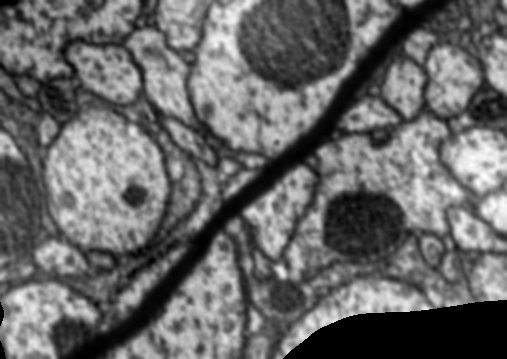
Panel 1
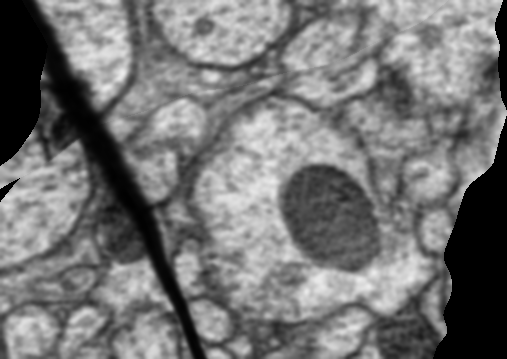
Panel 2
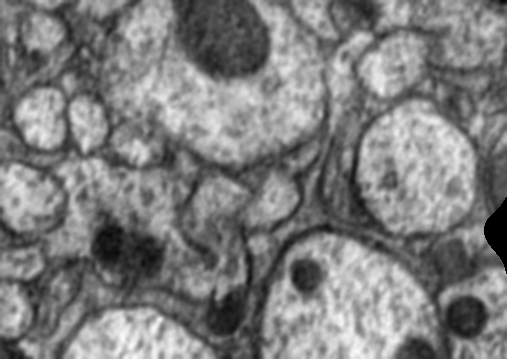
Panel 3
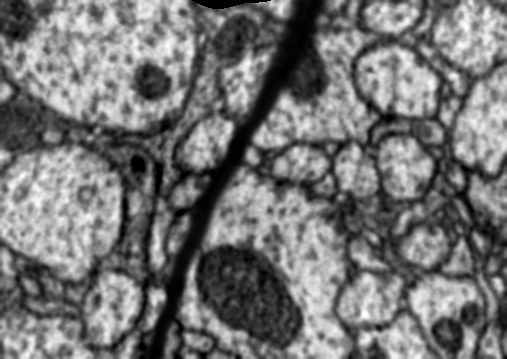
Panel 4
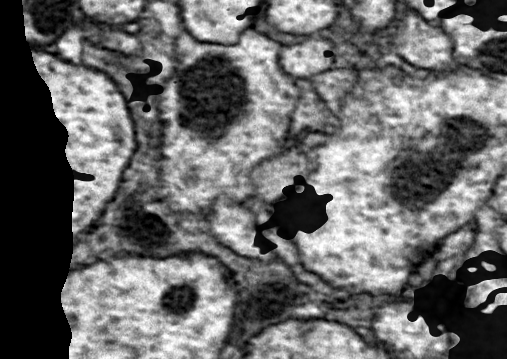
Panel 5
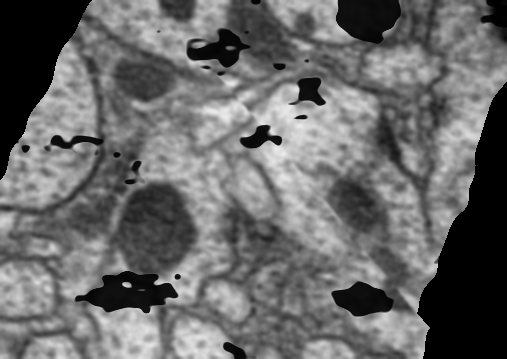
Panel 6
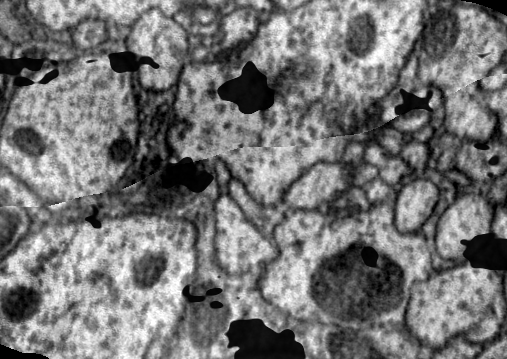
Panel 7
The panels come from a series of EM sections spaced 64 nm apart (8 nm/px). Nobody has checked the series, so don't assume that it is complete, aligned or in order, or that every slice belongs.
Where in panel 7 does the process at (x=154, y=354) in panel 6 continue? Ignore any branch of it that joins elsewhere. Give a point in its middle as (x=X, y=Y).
(x=467, y=302)

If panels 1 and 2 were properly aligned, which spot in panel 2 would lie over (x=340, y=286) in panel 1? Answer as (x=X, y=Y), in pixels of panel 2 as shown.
(x=91, y=171)

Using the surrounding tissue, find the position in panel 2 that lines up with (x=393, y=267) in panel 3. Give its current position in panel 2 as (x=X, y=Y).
(x=114, y=4)

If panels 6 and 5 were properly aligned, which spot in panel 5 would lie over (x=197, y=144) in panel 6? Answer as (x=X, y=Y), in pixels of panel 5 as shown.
(x=220, y=194)

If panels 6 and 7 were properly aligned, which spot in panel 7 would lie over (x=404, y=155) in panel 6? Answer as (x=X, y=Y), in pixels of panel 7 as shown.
(x=239, y=34)

